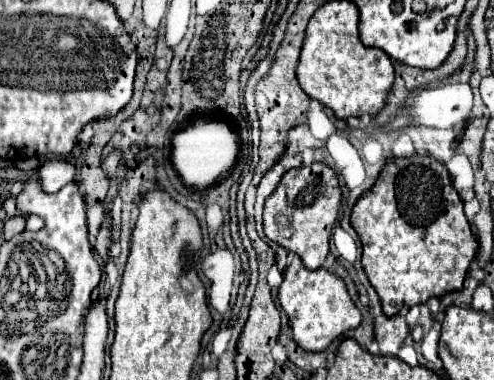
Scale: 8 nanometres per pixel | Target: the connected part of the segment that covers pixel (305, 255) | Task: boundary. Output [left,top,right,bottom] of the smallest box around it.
[264,163,342,269]

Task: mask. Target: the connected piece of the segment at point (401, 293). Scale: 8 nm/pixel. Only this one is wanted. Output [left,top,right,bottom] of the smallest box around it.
[352,155,478,317]

